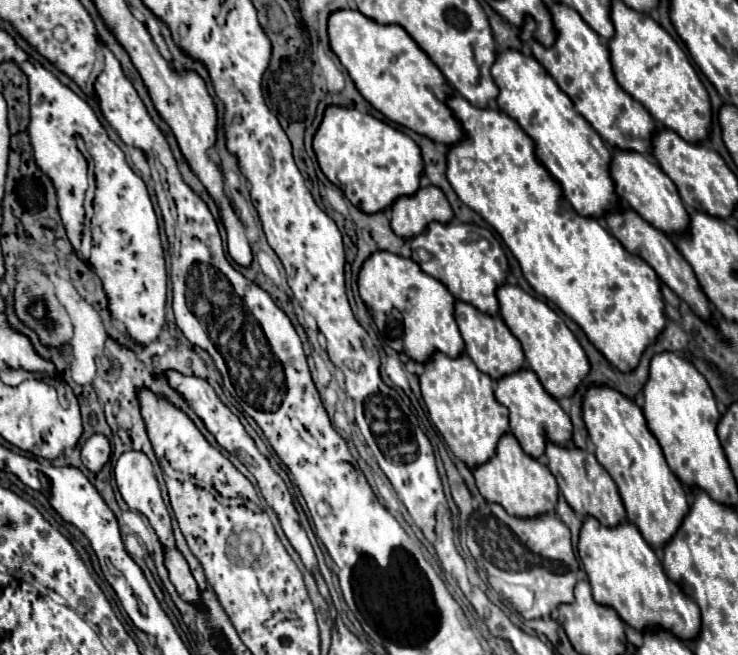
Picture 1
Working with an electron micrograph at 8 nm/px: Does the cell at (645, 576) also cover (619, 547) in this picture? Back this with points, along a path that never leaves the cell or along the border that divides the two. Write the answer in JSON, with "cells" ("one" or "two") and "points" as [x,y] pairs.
{"cells":"one","points":[[628,563]]}

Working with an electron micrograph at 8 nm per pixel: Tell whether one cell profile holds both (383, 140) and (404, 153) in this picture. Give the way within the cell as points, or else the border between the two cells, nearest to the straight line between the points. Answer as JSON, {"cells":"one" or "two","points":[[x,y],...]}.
{"cells":"one","points":[[389,152]]}

